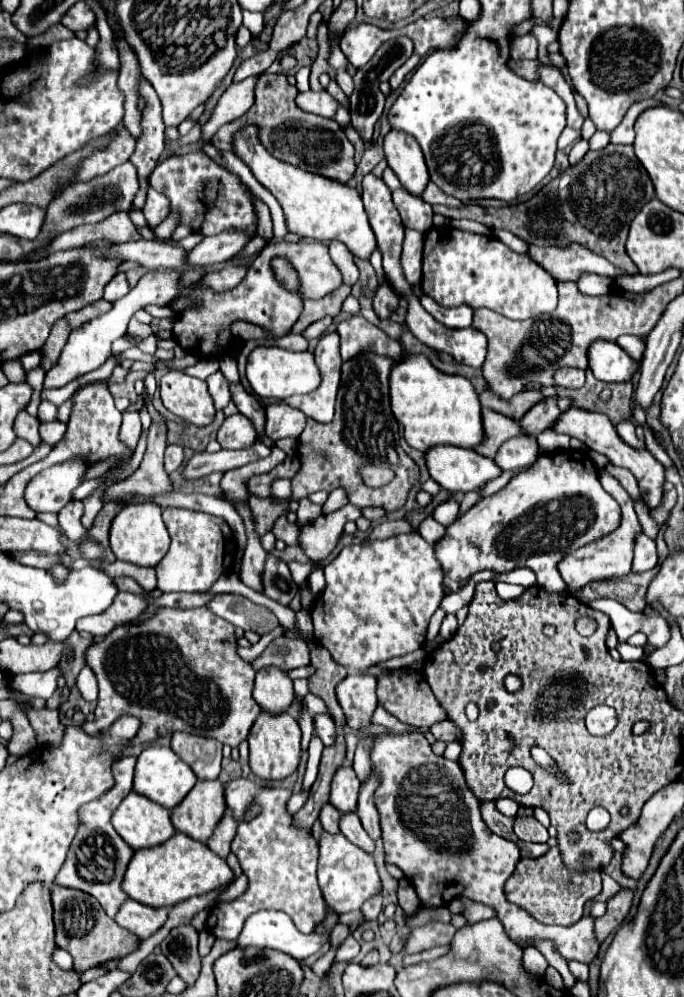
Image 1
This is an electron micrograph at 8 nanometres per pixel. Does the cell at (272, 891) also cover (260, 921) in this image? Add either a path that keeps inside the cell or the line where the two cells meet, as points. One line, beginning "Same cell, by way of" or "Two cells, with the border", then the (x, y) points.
Two cells, with the border (242, 929), (247, 918), (250, 918), (254, 911), (275, 909), (276, 911), (283, 911), (285, 914)

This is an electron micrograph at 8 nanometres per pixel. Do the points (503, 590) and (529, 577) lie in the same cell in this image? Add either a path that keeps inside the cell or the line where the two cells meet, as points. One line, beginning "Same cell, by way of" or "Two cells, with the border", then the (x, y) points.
Two cells, with the border (496, 583), (508, 582), (511, 584), (521, 585), (523, 586), (523, 588), (526, 589)

